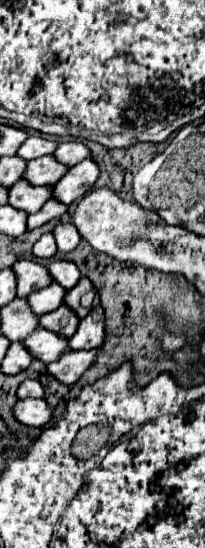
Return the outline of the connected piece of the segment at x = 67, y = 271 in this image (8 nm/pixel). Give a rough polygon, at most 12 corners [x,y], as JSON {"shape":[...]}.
{"shape":[[55,260],[49,274],[67,290],[81,278],[71,260]]}

